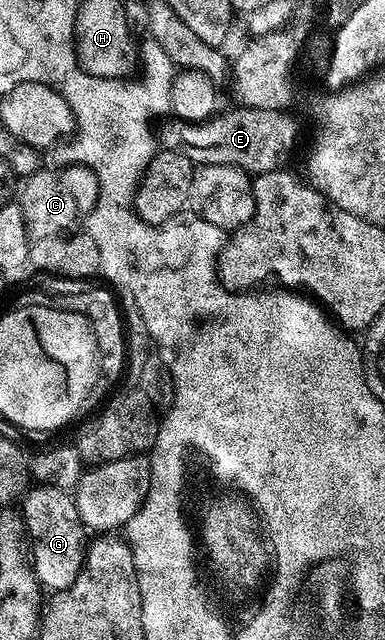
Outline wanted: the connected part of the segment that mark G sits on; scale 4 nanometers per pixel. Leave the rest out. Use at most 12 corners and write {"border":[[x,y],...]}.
{"border":[[38,484],[23,498],[33,570],[71,587],[87,530],[74,494]]}

